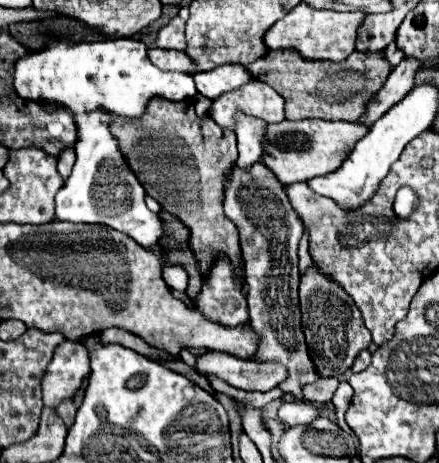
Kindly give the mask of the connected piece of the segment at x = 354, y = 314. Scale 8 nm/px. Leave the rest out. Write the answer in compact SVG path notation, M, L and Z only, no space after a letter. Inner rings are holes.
M311 266L299 284L299 298L301 298L301 314L303 314L303 334L307 348L311 352L311 360L315 360L315 368L319 368L319 378L315 384L307 384L303 394L307 400L331 402L339 380L355 362L361 350L367 350L371 344L371 332L363 324L363 316L351 296L345 294L339 284L331 282L323 274L317 272L317 266ZM335 376L335 378L327 378Z

